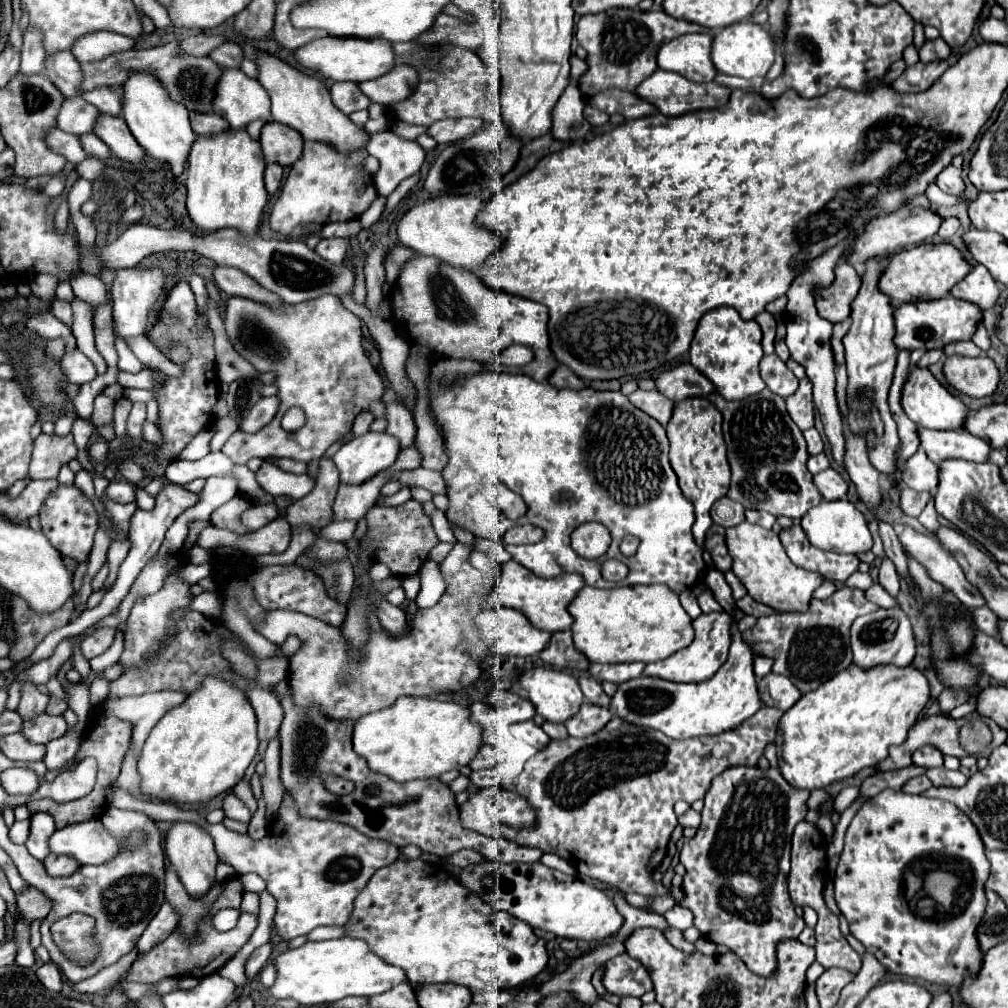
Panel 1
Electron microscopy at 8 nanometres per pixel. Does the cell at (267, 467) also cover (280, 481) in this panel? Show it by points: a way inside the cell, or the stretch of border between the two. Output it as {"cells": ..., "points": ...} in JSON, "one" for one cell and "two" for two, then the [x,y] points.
{"cells":"one","points":[[273,474]]}

